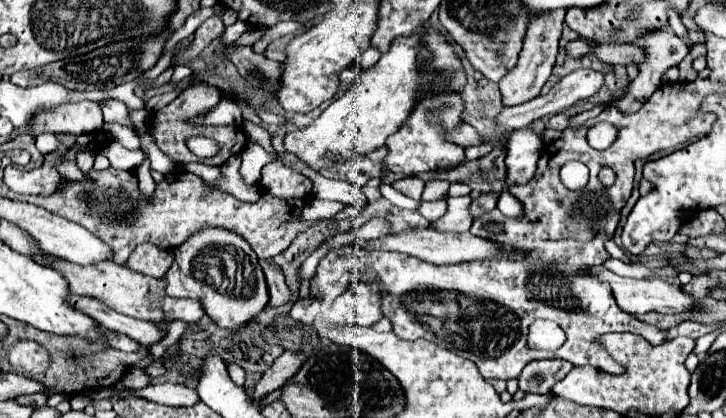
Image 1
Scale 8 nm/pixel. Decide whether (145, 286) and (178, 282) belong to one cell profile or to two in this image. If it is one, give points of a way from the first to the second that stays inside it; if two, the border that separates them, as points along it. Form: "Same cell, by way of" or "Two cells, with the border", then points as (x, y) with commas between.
Two cells, with the border (163, 278), (166, 283), (165, 291), (171, 297), (196, 300), (196, 302), (201, 303), (203, 306), (205, 315)

